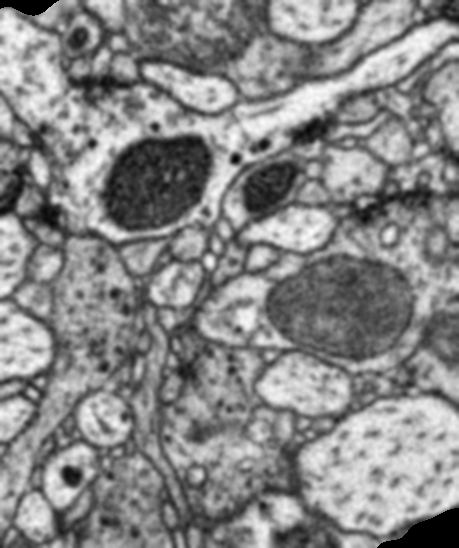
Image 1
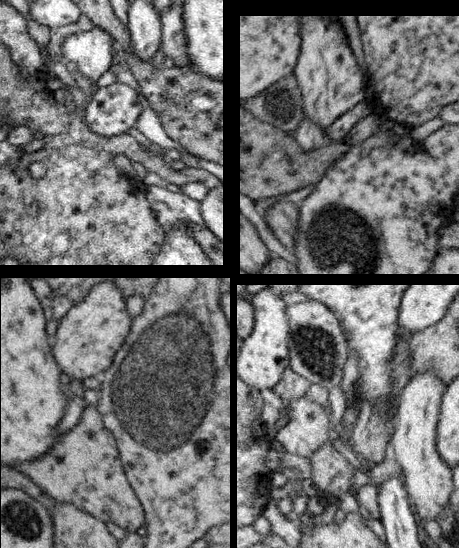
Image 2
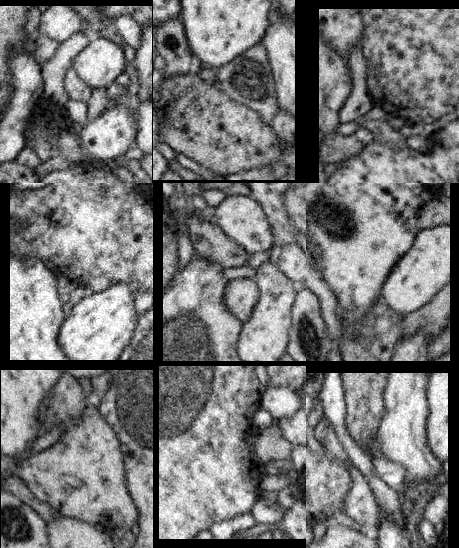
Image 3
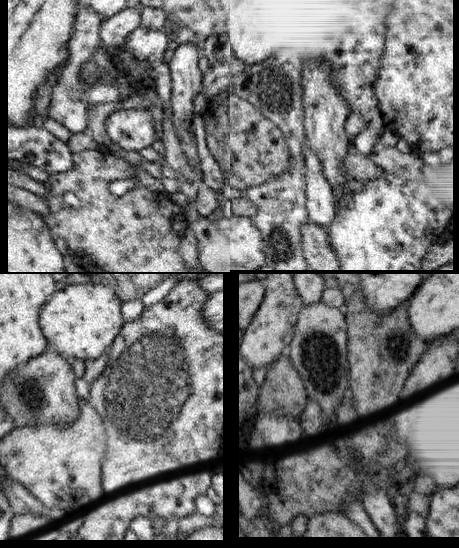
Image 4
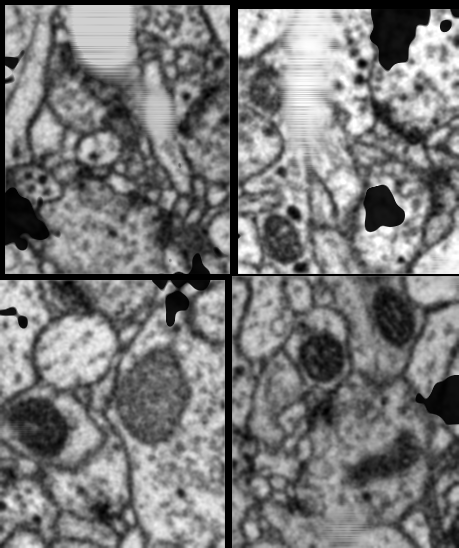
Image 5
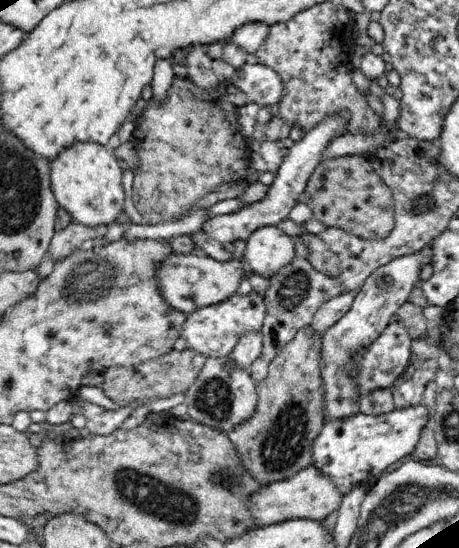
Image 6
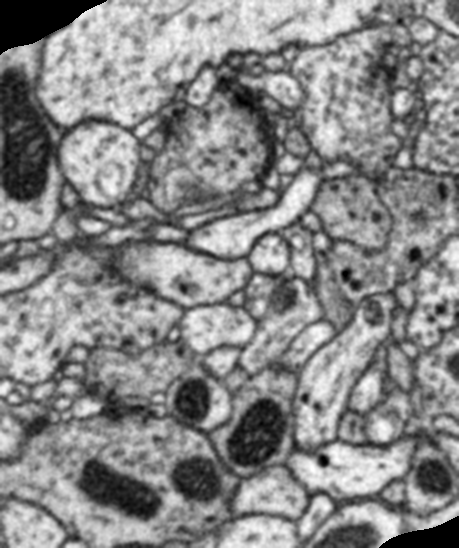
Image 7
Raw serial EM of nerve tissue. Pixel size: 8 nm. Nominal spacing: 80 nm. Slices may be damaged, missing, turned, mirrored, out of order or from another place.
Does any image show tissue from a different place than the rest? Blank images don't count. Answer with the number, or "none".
none

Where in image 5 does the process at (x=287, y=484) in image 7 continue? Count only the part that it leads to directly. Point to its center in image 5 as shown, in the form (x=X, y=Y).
(x=430, y=356)

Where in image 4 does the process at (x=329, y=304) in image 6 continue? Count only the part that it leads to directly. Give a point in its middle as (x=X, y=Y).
(x=320, y=206)

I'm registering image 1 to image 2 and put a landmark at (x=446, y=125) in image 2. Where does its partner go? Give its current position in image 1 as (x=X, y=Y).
(x=15, y=112)

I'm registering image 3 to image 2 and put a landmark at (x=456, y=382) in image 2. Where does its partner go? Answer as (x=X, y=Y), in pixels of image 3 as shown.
(x=435, y=384)

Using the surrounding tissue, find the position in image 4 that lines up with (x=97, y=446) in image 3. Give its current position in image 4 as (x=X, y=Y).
(x=76, y=428)

